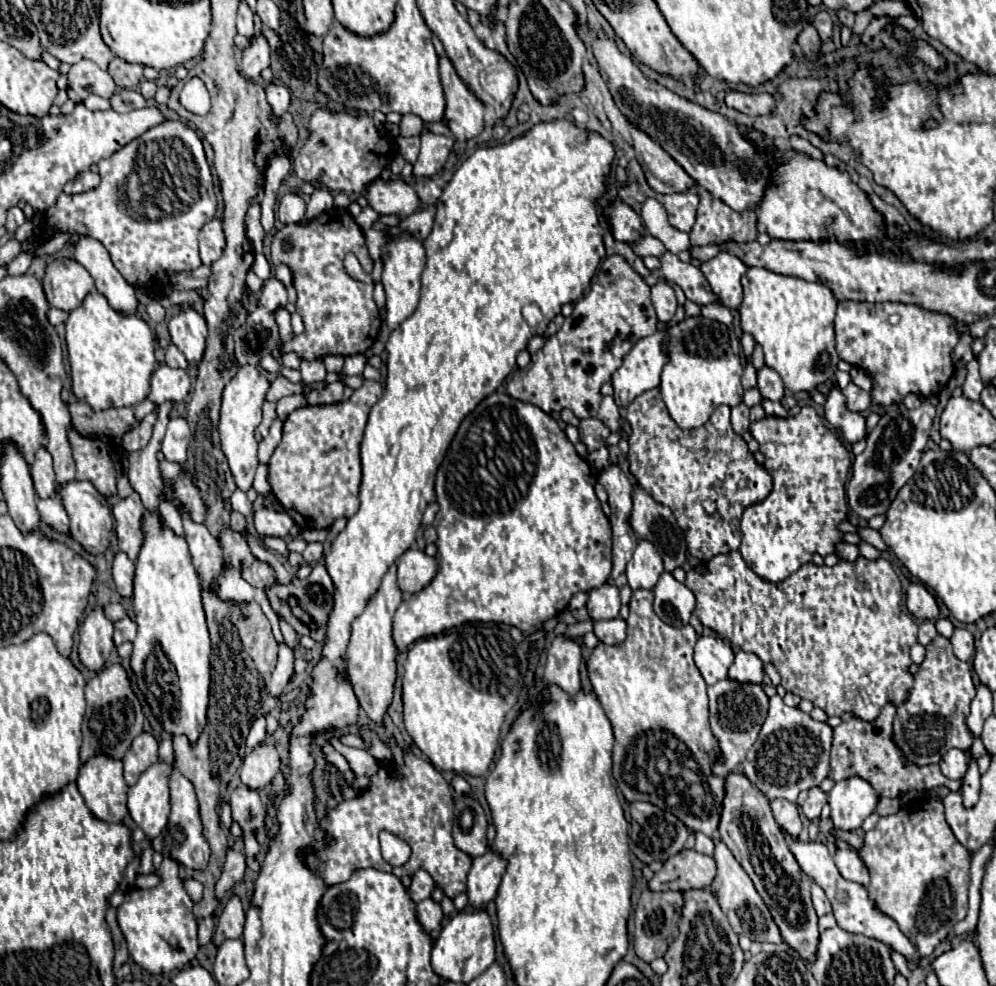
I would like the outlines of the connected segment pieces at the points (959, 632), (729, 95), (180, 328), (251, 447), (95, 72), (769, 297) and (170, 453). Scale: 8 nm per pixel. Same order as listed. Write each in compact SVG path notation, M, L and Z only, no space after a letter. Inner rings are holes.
M956 628L950 642L954 646L954 654L960 660L966 662L966 660L970 660L974 656L974 636L966 628Z
M738 90L726 92L726 106L744 112L748 116L758 116L758 114L770 114L774 108L774 100L770 94L746 94Z
M180 310L168 318L168 330L172 342L184 352L190 364L198 364L204 354L206 320L196 310Z
M242 366L222 392L222 410L220 410L220 426L218 426L222 452L226 454L236 486L244 492L248 492L248 488L252 486L254 472L258 468L258 458L256 458L258 442L254 440L254 430L262 420L262 404L266 400L268 388L270 382L260 370L256 370L254 366Z
M82 60L68 72L68 96L74 102L82 102L88 94L110 98L114 88L116 84L112 76L106 70L98 68L92 60Z
M748 268L748 272L742 276L742 286L744 286L744 300L738 308L740 326L744 332L750 332L754 340L762 346L766 366L774 368L780 374L784 386L790 388L792 392L802 392L812 390L822 382L834 380L840 356L836 352L836 332L834 332L834 316L838 300L832 294L832 290L828 290L828 286L820 282L804 282L802 278L782 276L766 268Z
M170 418L170 424L166 428L166 436L162 442L162 454L168 462L186 462L186 448L192 438L192 432L188 428L188 422L184 418Z

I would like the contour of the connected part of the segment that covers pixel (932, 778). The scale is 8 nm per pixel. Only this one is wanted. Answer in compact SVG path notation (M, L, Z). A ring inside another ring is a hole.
M887 703L874 722L852 717L848 721L842 722L837 731L834 728L830 754L830 778L834 782L838 782L838 780L844 780L848 776L860 776L874 786L878 796L888 796L888 798L896 798L906 790L932 790L932 788L938 788L938 786L946 786L952 792L960 790L962 782L960 780L948 780L940 772L938 764L924 766L924 768L918 768L918 766L906 768L906 758L896 748L896 744L890 740L892 720L895 716L896 707L892 703ZM837 738L840 738L840 740Z

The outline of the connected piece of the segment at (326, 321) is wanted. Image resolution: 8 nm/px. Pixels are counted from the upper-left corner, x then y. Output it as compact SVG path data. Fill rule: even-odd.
M330 210L324 218L314 218L300 224L286 224L272 236L272 264L286 264L292 272L294 288L298 292L296 312L304 320L304 334L292 342L282 344L282 352L298 352L304 360L324 358L326 354L364 354L378 338L380 314L372 298L374 286L350 278L344 270L344 256L354 254L364 272L372 272L372 258L368 256L362 228L348 210ZM292 238L292 250L284 252L282 240Z

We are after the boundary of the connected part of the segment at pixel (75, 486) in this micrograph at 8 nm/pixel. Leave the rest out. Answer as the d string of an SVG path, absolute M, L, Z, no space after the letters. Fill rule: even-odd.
M72 480L72 482L66 482L58 494L60 494L62 506L70 518L72 538L76 542L80 542L82 548L88 550L90 554L102 554L108 548L110 536L112 536L112 512L108 508L108 504L104 502L104 498L94 488L94 484L88 480Z

